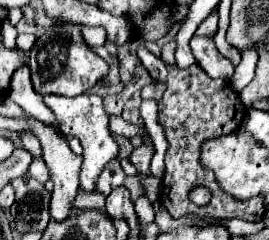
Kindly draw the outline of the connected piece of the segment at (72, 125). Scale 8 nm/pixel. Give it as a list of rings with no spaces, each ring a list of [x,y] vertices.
[[[81,94],[76,97],[65,97],[59,95],[43,95],[46,106],[54,112],[56,122],[64,134],[76,136],[84,148],[84,162],[80,170],[80,188],[84,192],[92,192],[96,186],[96,178],[100,176],[100,170],[118,154],[118,144],[114,142],[110,130],[108,130],[108,114],[104,112],[102,98],[96,94]]]

